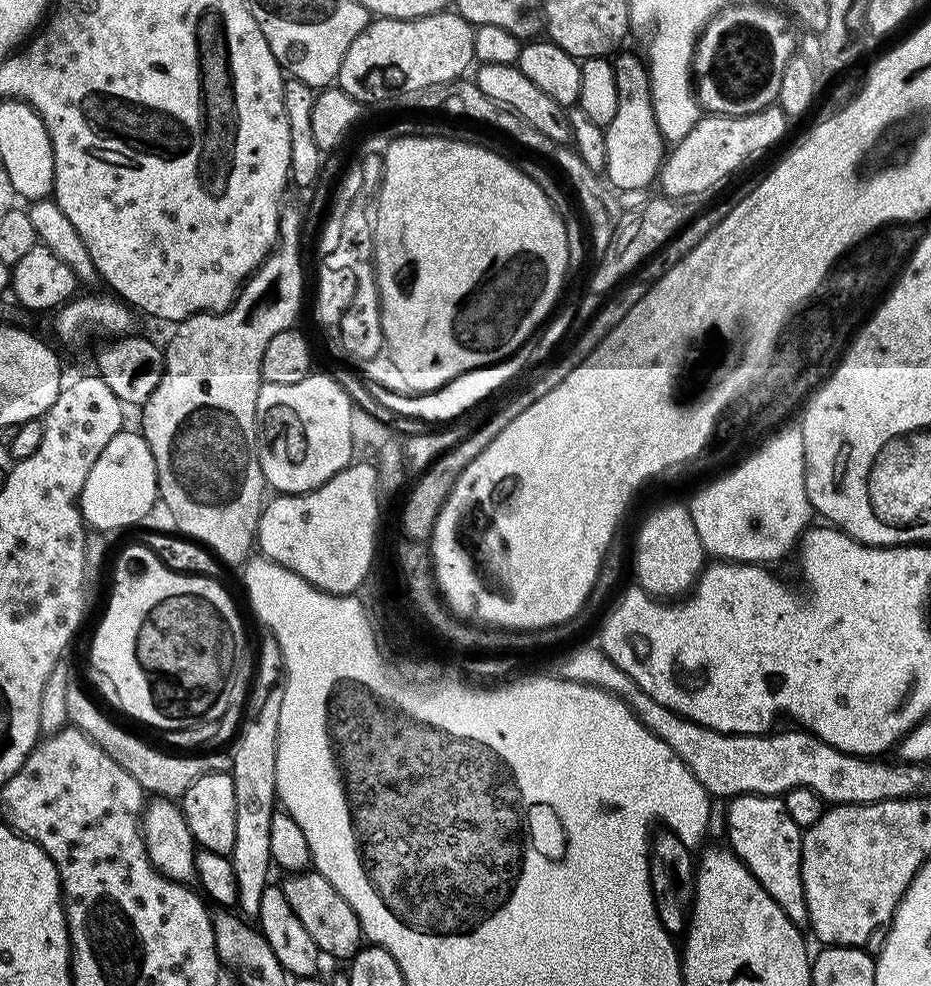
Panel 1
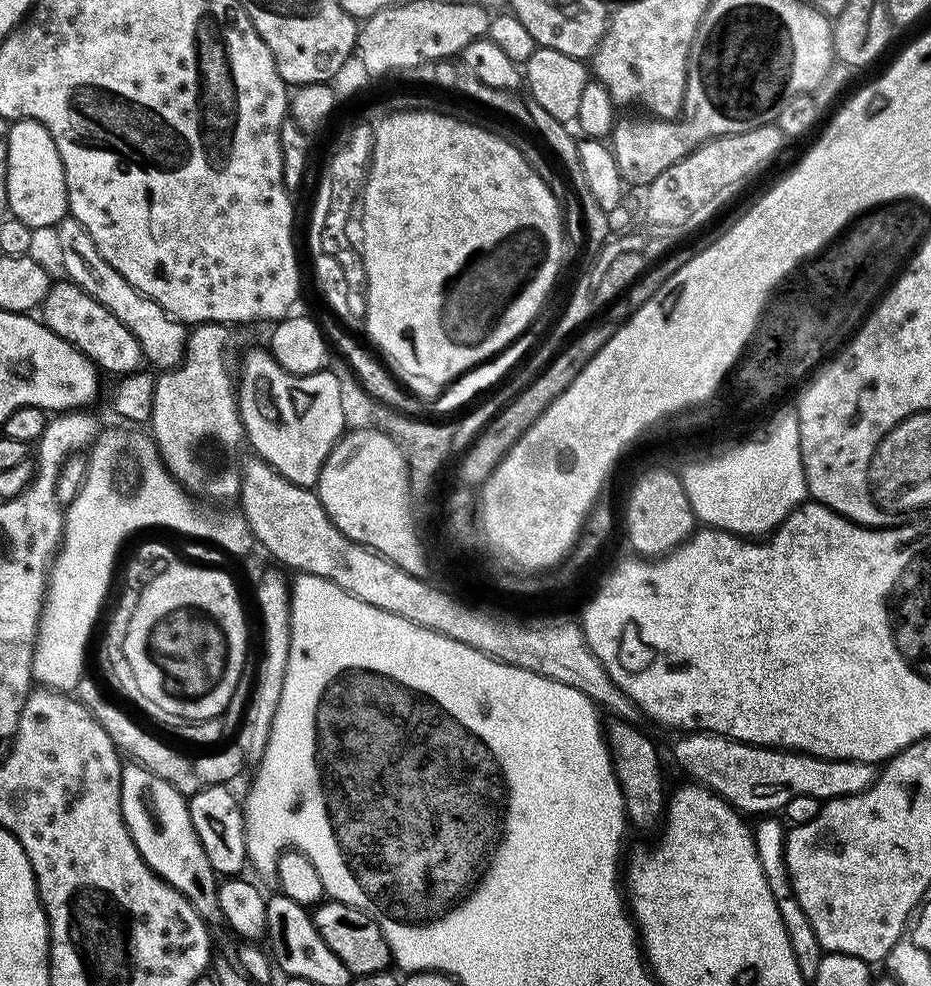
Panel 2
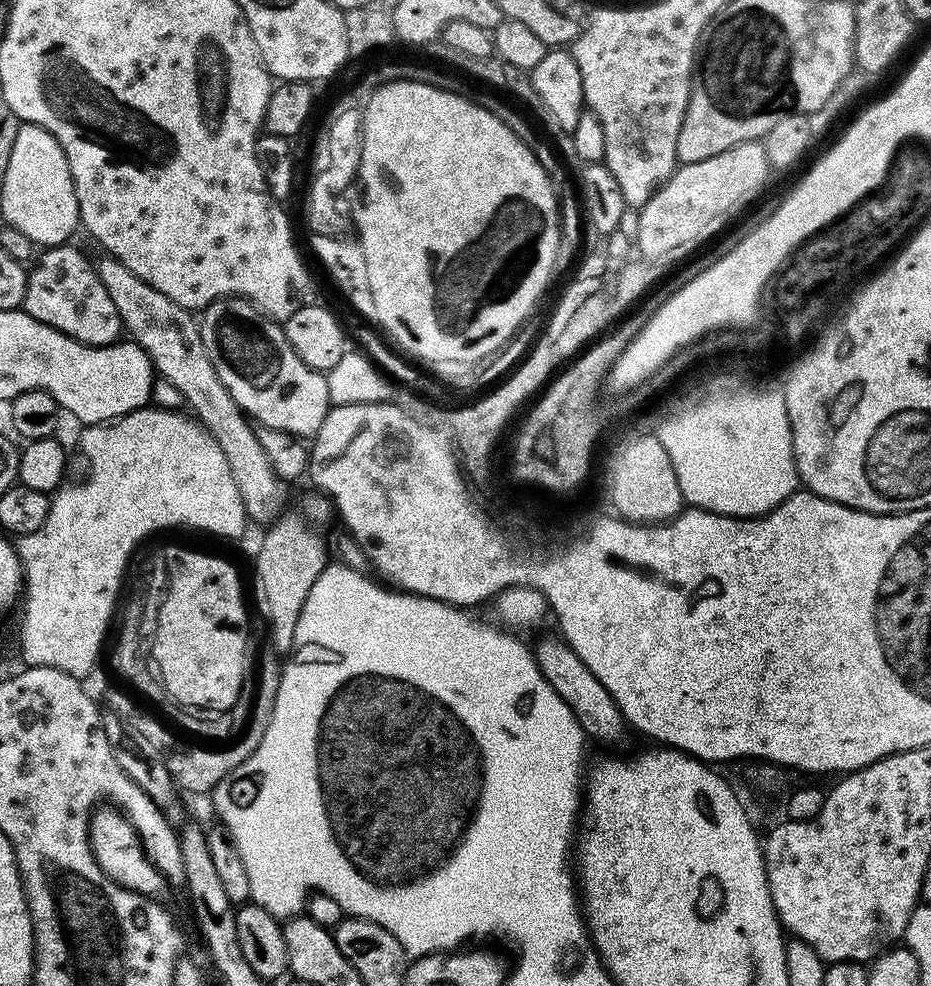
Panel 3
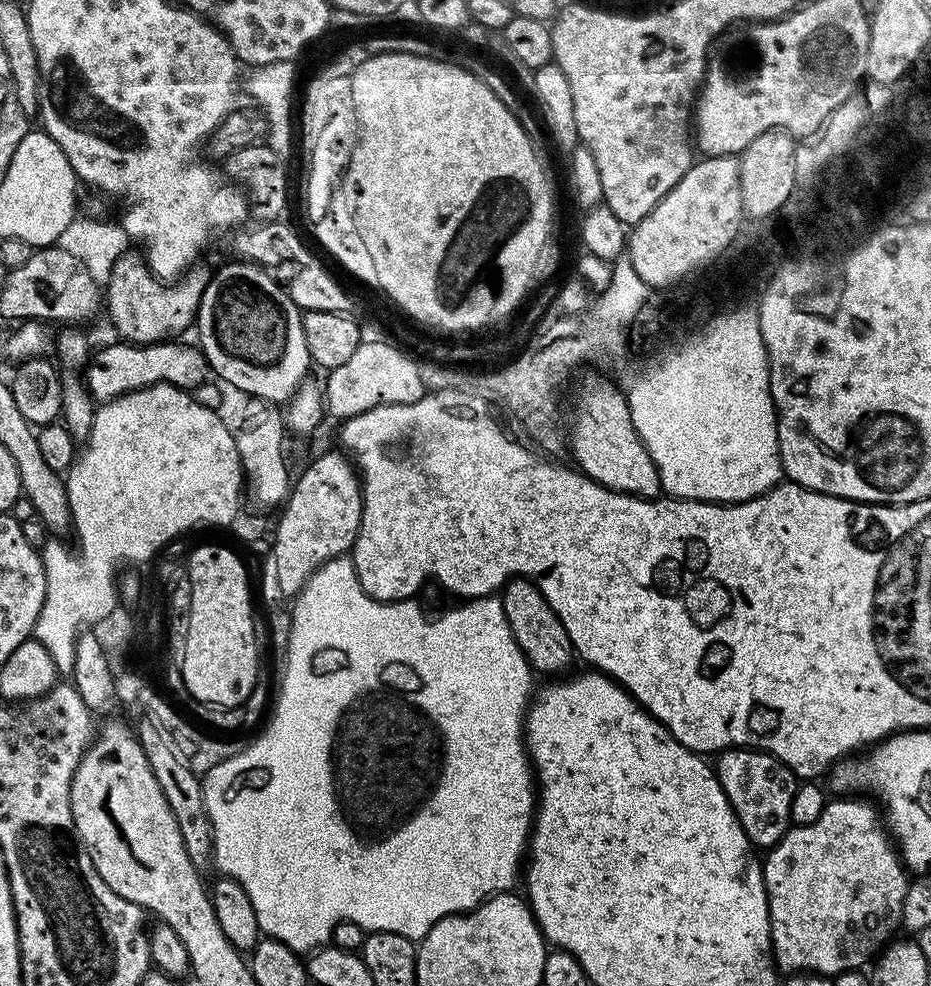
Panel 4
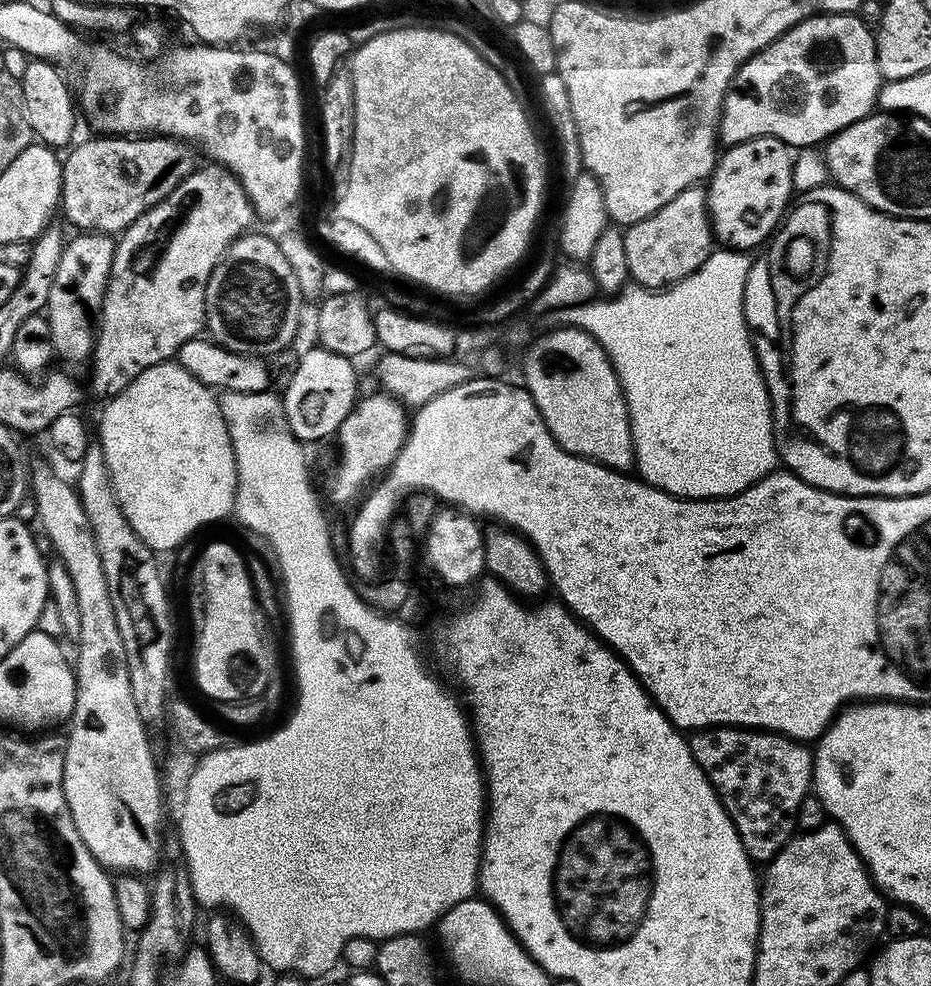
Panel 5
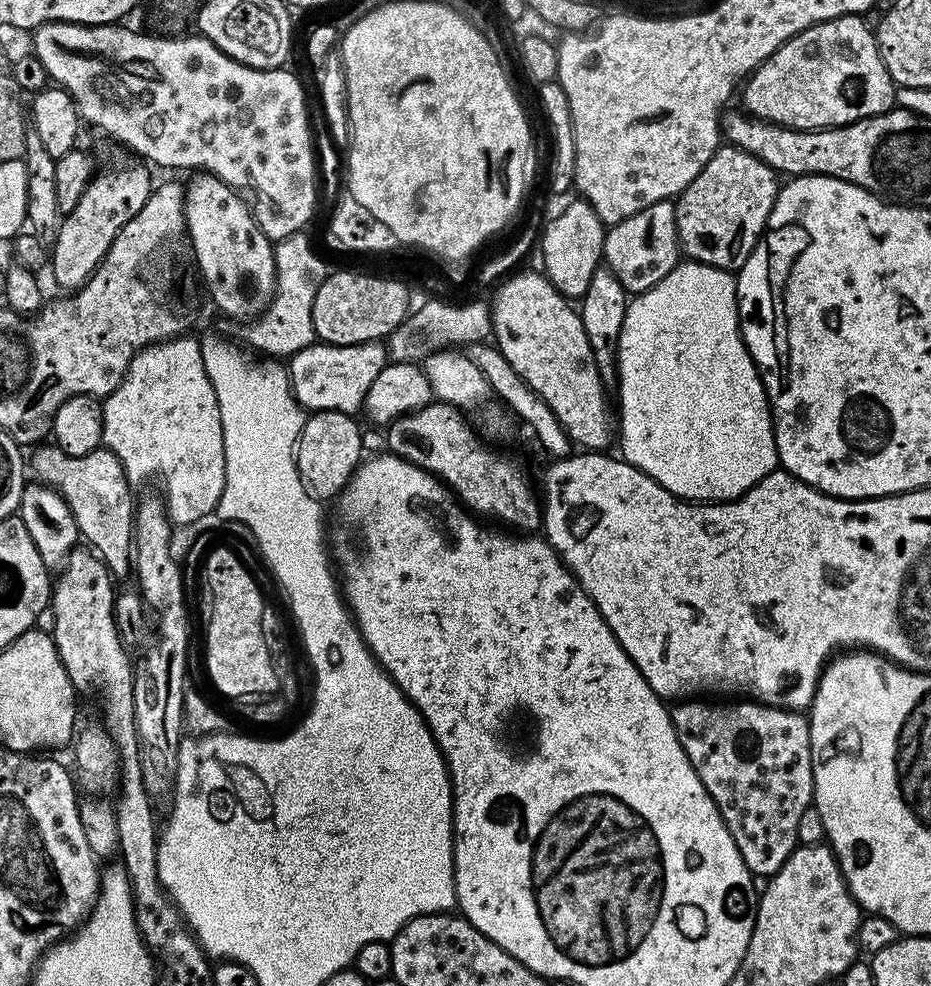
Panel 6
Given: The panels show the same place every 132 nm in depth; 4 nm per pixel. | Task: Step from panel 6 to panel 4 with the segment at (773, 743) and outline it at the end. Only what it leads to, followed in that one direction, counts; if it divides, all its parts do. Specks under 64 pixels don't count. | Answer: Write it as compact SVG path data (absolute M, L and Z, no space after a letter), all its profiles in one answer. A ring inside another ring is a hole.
M726 748L715 757L714 775L750 843L760 850L775 846L792 824L790 804L798 778L790 766L759 748Z

